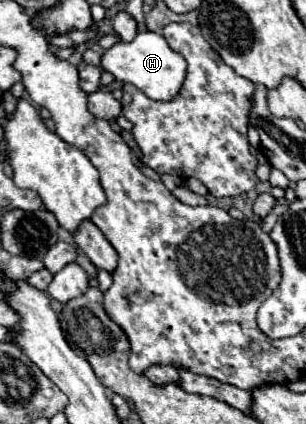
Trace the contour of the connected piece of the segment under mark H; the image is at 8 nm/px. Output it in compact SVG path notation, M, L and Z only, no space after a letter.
M141 31L131 43L117 41L111 49L103 53L101 67L109 73L115 75L117 81L121 83L131 83L137 89L141 89L149 99L155 101L171 101L181 93L185 73L187 73L187 61L173 51L165 37L155 33L155 31Z

